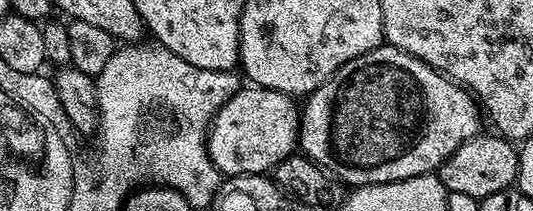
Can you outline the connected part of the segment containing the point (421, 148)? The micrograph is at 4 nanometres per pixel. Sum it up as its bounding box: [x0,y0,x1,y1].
[300,44,483,188]

